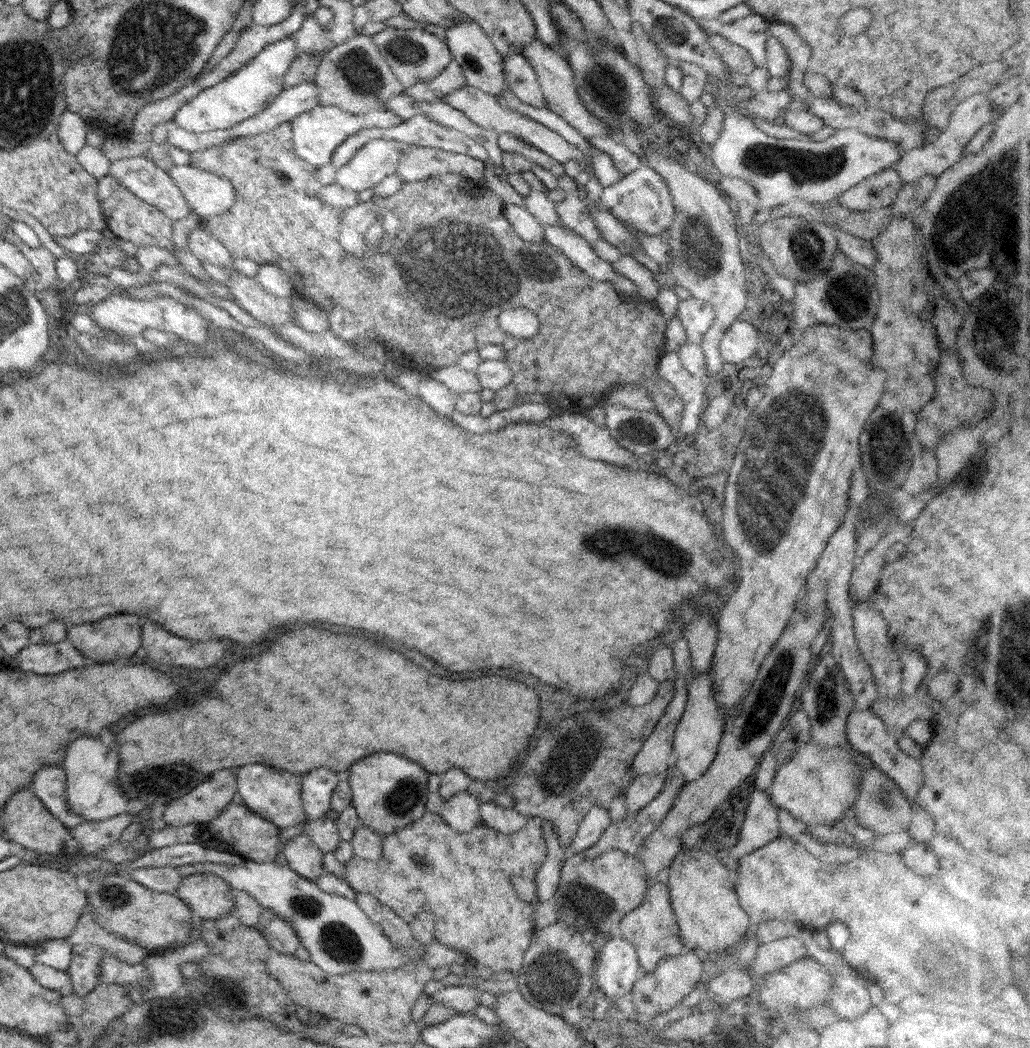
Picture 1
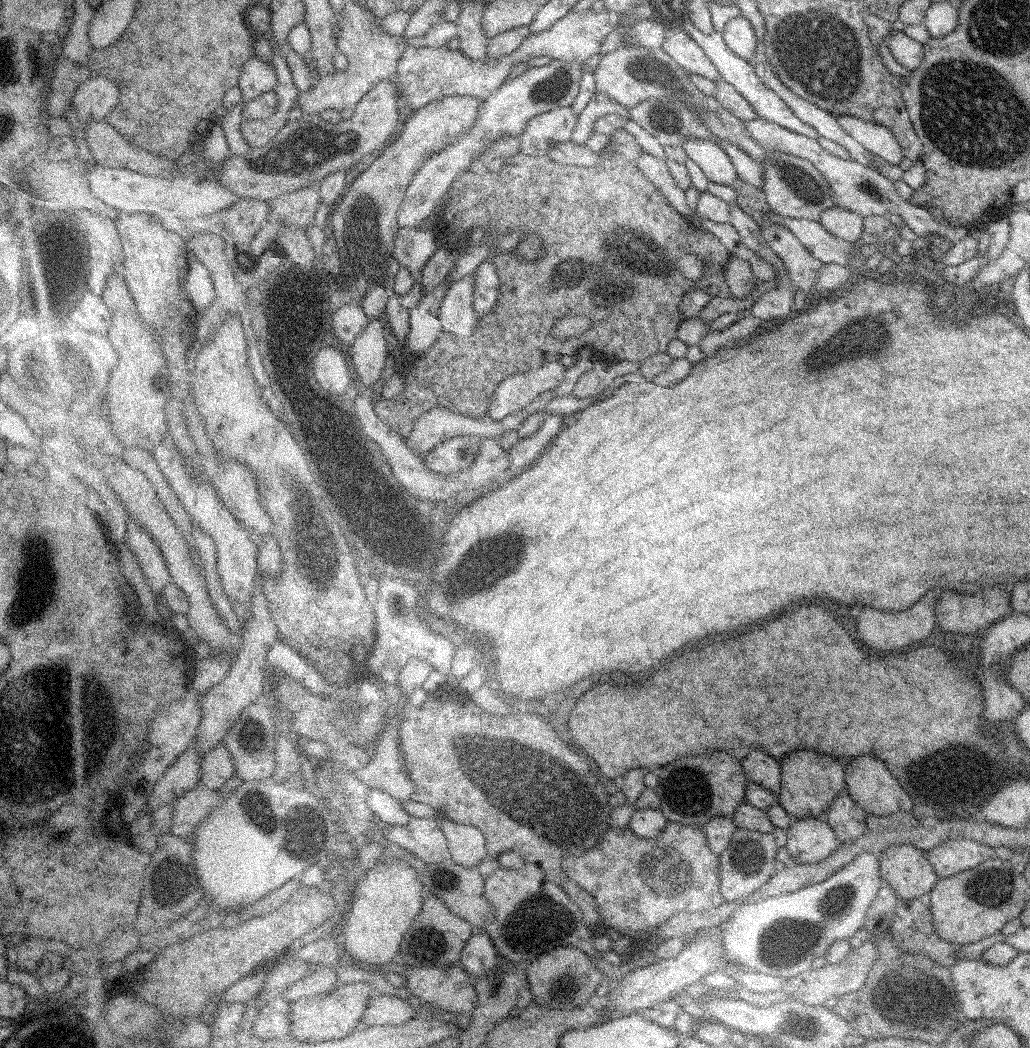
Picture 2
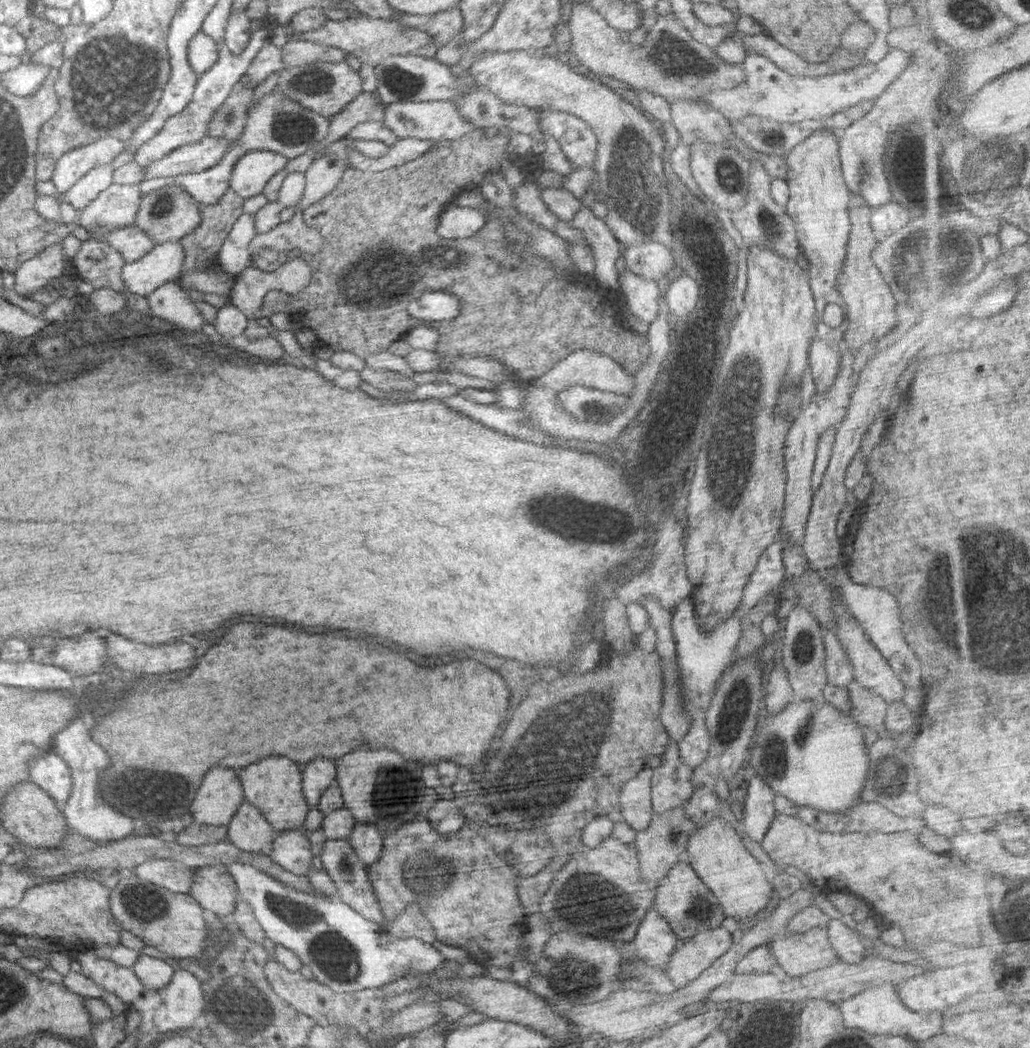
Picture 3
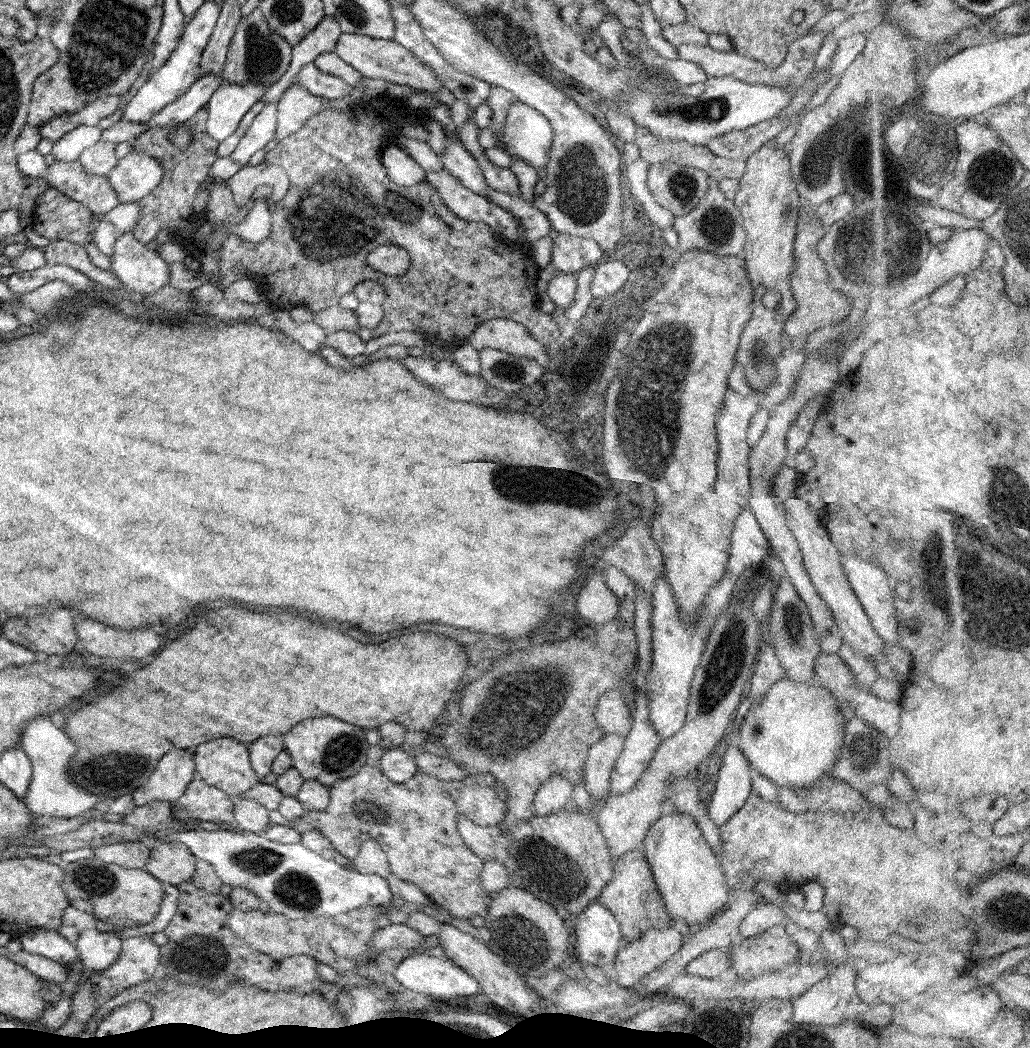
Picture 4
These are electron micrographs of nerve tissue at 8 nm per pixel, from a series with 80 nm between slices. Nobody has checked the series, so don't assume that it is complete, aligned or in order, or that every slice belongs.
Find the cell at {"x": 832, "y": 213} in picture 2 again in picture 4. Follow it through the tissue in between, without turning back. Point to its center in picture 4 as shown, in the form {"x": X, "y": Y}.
{"x": 69, "y": 177}

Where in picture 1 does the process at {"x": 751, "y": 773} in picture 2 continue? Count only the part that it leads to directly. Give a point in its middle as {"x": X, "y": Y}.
{"x": 319, "y": 786}

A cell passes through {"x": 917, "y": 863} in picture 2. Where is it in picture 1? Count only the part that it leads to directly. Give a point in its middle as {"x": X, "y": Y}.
{"x": 207, "y": 895}

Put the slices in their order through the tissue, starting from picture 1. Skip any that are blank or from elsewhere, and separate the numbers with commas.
1, 4, 3, 2

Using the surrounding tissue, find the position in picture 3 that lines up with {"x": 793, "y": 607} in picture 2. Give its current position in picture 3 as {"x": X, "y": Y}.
{"x": 249, "y": 617}

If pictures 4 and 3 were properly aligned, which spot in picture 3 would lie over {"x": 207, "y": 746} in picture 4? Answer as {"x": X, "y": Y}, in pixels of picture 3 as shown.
{"x": 253, "y": 769}

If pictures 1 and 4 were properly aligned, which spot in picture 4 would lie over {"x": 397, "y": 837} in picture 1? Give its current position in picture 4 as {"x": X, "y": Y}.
{"x": 336, "y": 788}

